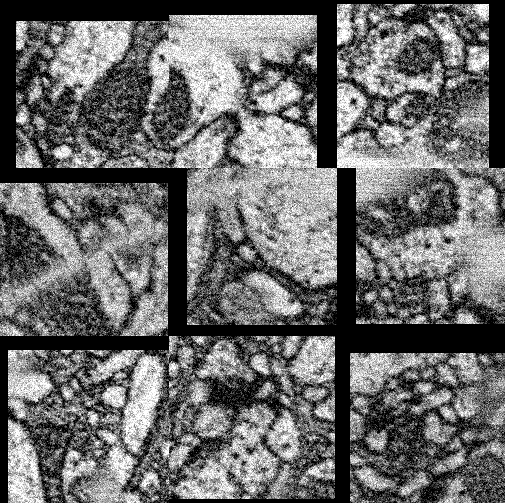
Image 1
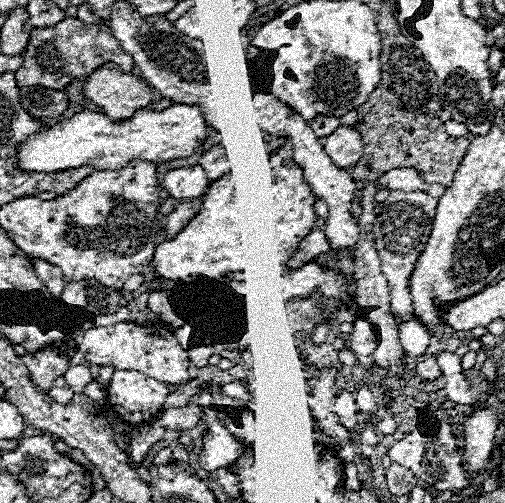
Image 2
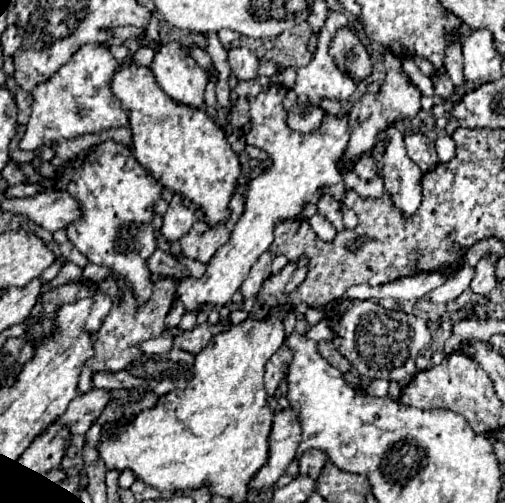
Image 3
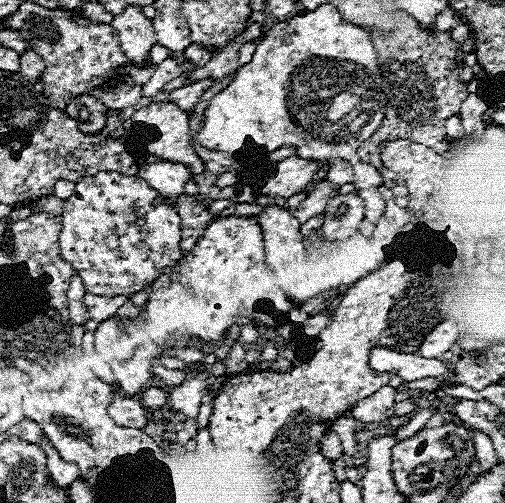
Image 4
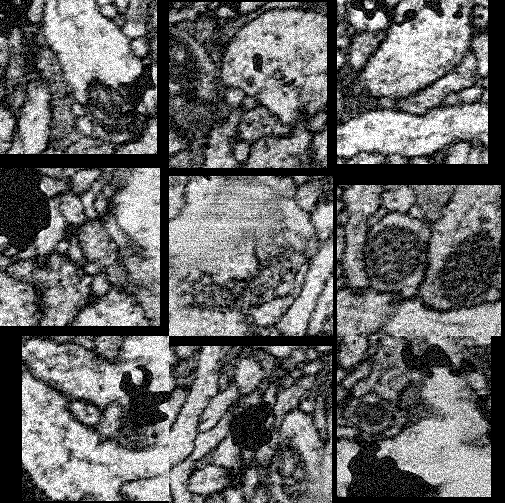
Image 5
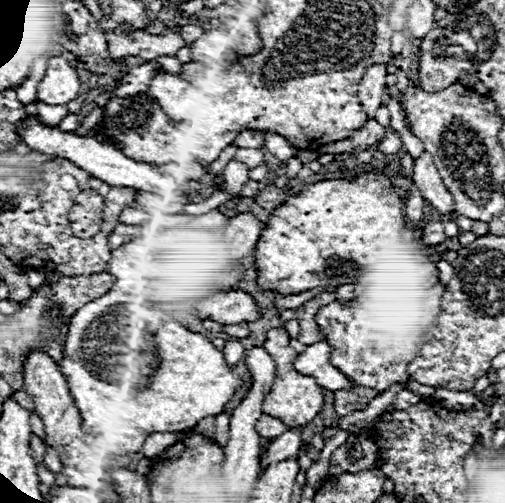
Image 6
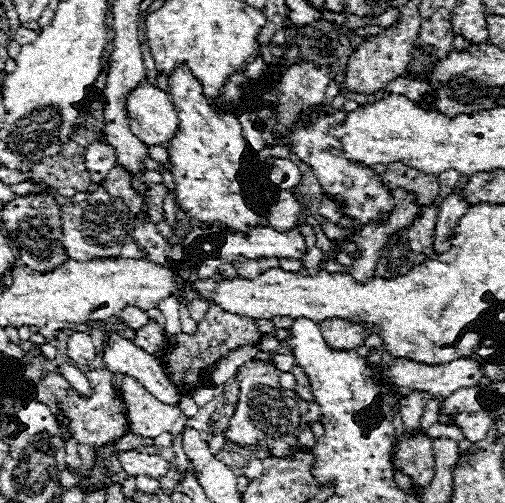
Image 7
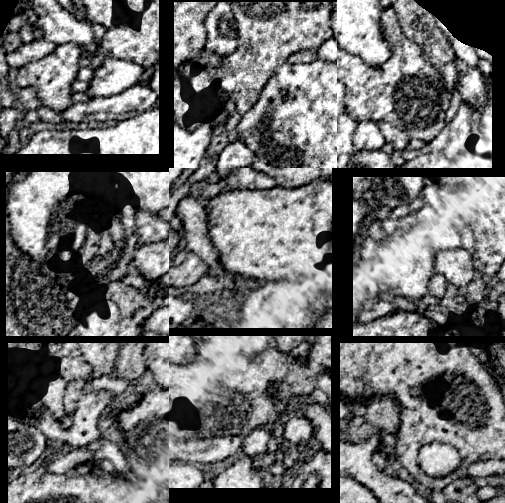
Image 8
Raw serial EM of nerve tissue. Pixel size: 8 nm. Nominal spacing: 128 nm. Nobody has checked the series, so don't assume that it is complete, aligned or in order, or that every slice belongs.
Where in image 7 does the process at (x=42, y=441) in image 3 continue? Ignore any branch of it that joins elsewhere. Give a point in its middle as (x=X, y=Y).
(x=500, y=188)

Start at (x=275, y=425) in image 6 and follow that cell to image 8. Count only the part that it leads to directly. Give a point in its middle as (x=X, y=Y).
(x=139, y=98)

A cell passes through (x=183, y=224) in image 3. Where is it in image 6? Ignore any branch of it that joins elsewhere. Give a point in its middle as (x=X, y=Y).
(x=314, y=362)

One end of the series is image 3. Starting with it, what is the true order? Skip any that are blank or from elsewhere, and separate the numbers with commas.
3, 7, 5, 2, 1, 8, 4, 6

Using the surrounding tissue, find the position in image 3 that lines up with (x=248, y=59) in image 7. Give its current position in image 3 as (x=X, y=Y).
(x=88, y=149)

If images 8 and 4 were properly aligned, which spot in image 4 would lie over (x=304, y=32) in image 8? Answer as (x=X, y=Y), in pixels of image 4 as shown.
(x=41, y=176)

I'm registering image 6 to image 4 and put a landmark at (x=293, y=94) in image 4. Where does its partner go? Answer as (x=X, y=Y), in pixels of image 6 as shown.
(x=153, y=383)

